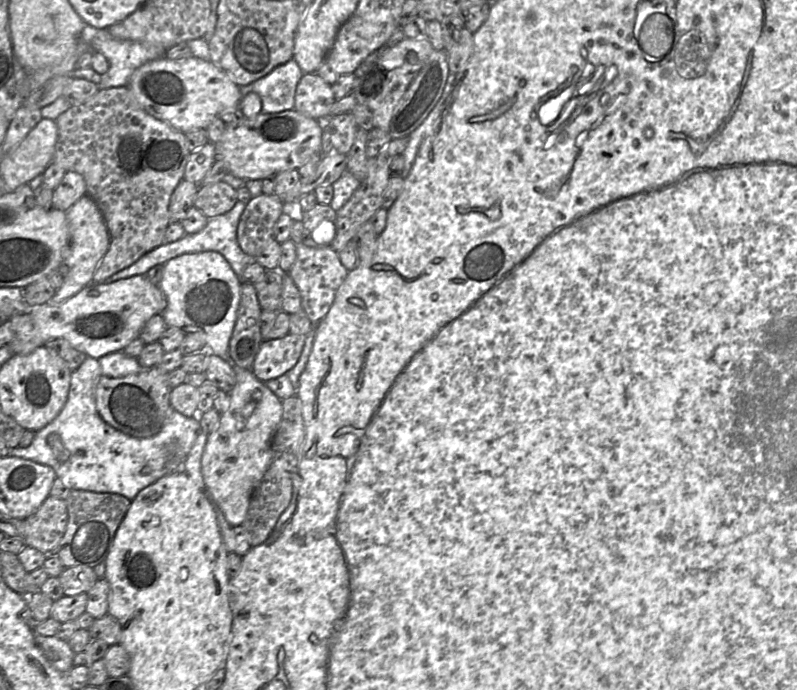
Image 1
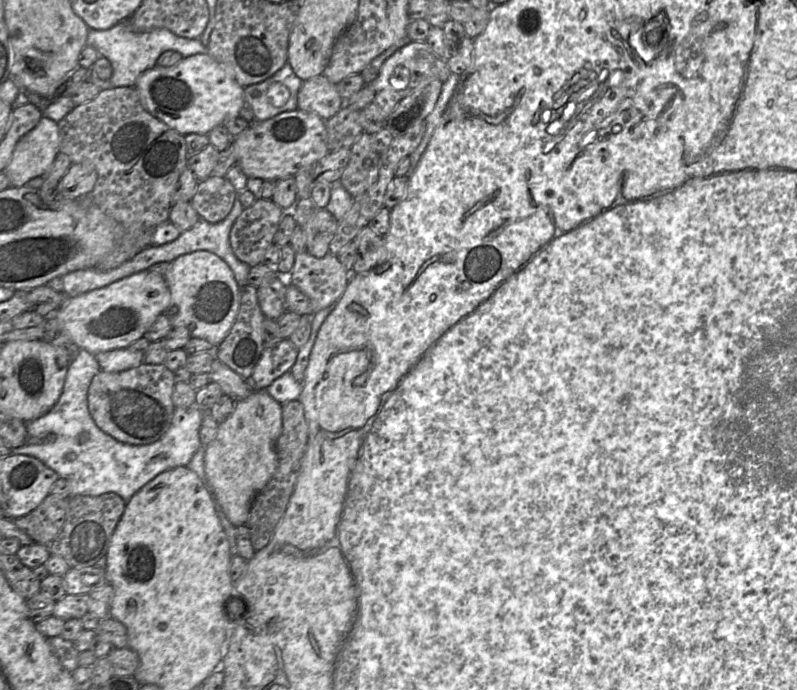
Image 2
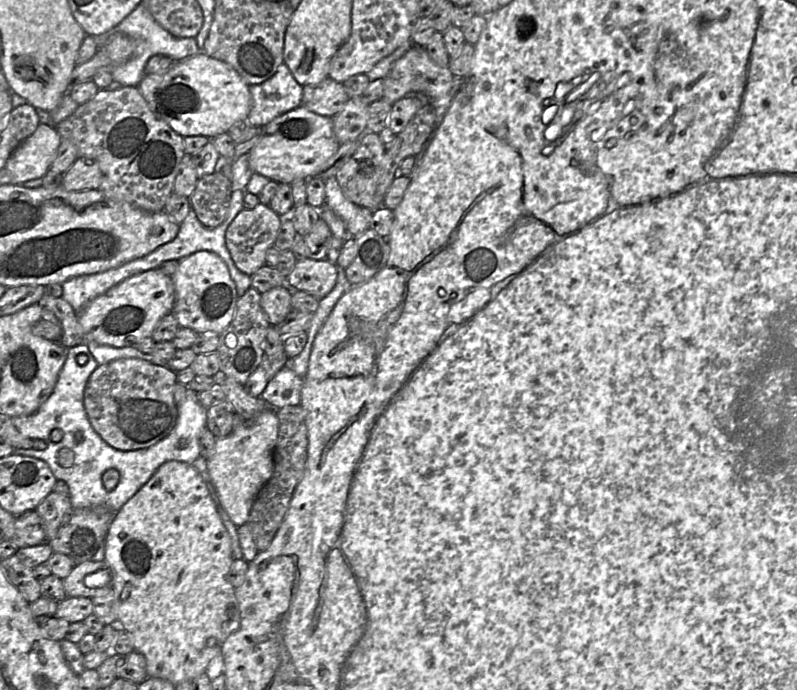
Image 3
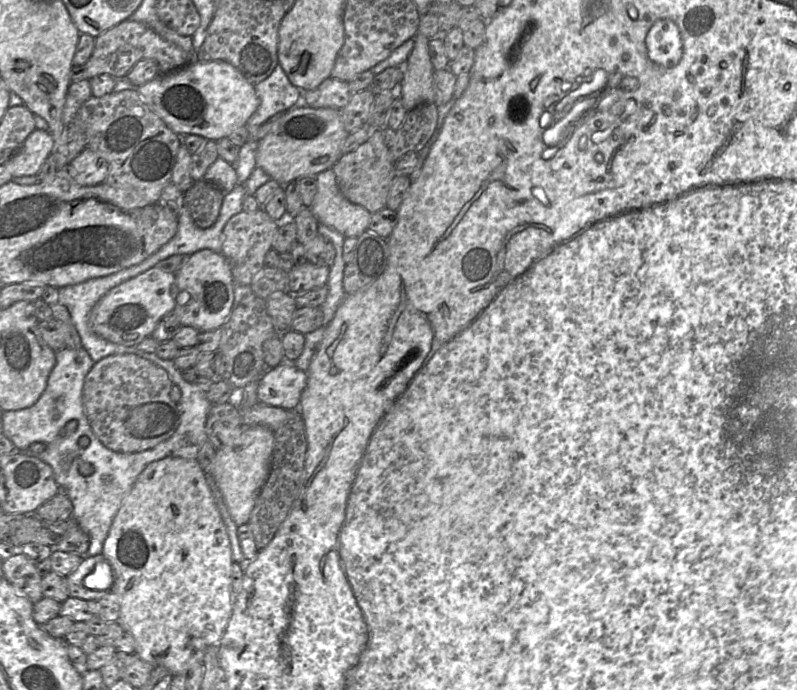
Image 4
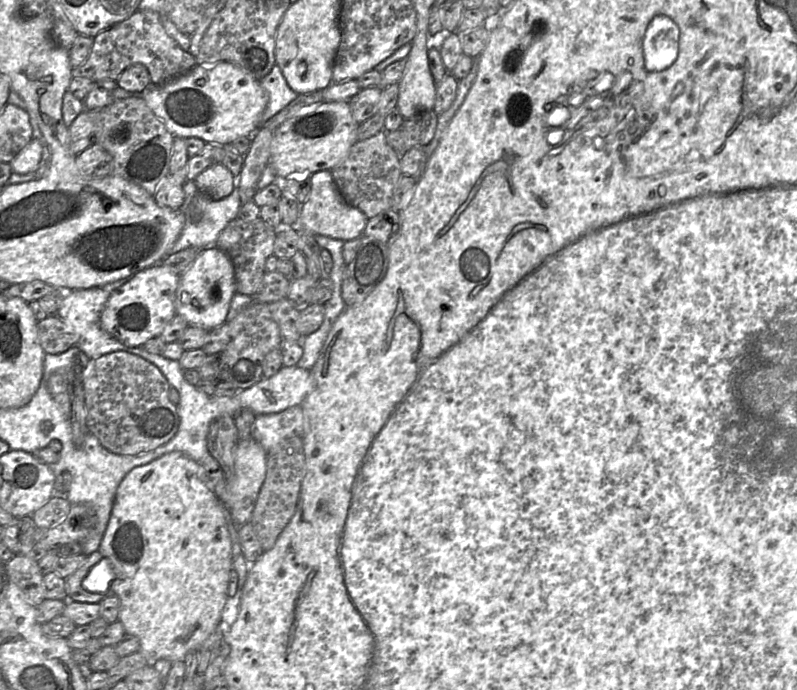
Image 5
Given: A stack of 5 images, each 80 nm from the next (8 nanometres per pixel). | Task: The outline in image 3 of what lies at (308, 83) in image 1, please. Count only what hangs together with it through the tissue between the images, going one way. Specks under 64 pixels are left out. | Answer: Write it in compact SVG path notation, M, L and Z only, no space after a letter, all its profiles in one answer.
M327 77L316 85L303 86L301 105L319 115L334 117L349 99L343 83Z

